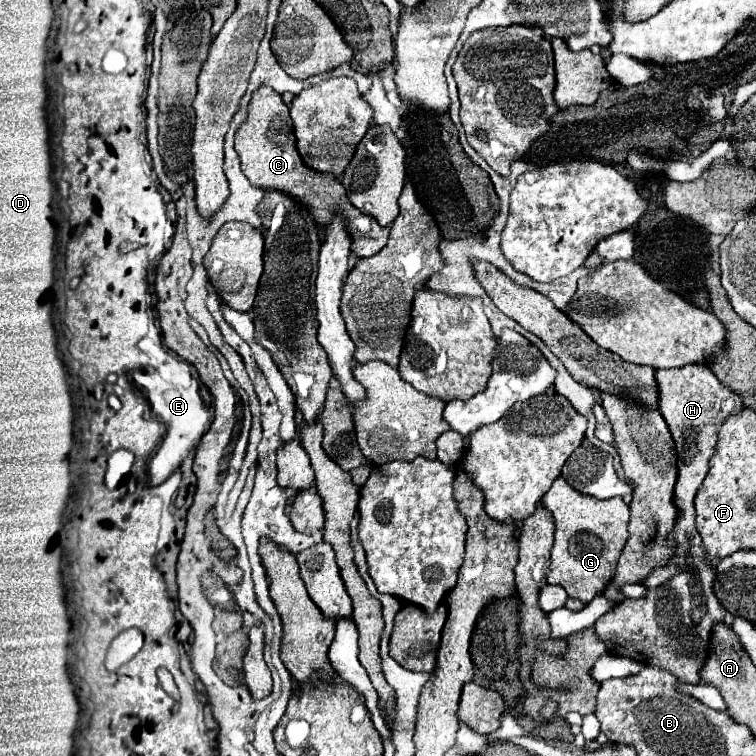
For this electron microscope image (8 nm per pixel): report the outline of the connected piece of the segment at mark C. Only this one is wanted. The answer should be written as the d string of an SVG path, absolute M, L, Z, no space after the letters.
M258 88L254 92L254 96L250 100L248 118L236 134L234 148L238 150L244 176L254 186L260 186L262 190L280 190L280 192L300 200L310 210L318 228L326 228L334 216L342 216L346 220L346 230L352 240L352 252L358 258L372 256L386 246L388 226L382 228L378 222L372 220L370 230L356 230L352 226L352 220L356 216L362 216L362 212L350 204L340 180L334 174L322 174L304 164L304 160L296 148L296 136L294 136L294 128L292 128L290 110L278 92L274 92L270 88Z

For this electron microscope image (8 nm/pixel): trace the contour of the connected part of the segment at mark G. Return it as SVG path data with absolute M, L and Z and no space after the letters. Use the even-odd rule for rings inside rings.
M564 478L554 480L552 488L544 496L544 506L548 506L556 520L554 548L546 580L548 584L562 586L568 596L580 598L584 604L588 604L614 578L618 558L628 540L628 506L620 496L608 500L584 496L564 482Z

